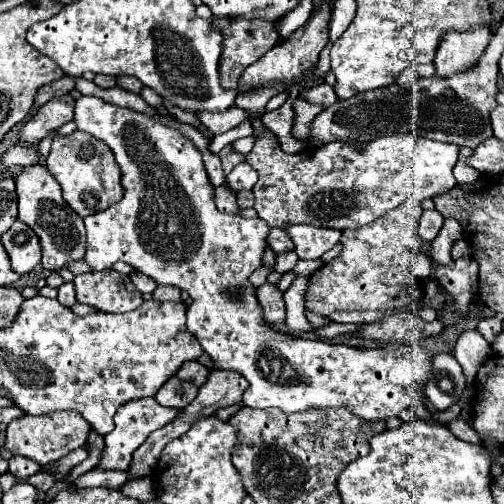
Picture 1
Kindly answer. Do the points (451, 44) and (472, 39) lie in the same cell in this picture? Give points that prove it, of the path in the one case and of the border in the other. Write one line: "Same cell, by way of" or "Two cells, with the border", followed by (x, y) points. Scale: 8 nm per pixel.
Same cell, by way of (459, 48)

